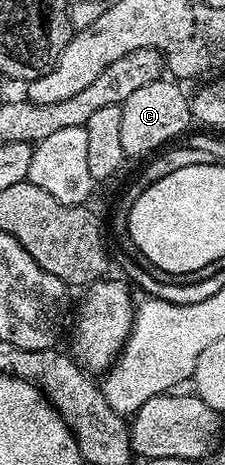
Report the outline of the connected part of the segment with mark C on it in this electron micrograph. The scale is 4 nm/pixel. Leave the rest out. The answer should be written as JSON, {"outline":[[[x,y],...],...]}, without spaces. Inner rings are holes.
{"outline":[[[172,80],[151,82],[130,92],[130,96],[126,96],[126,100],[120,103],[120,143],[129,159],[140,158],[148,153],[151,155],[167,147],[176,140],[171,138],[178,137],[188,125],[193,125],[189,95],[184,95],[175,85],[179,86]]]}

